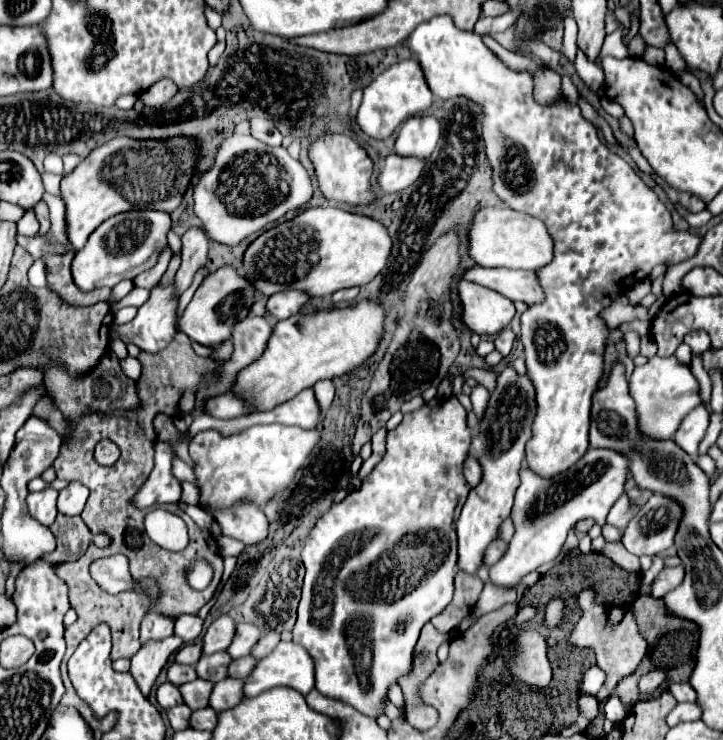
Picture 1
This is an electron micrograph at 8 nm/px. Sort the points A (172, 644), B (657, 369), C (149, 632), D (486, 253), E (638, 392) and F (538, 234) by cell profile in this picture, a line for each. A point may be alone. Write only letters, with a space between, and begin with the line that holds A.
A
B E
C
D F

